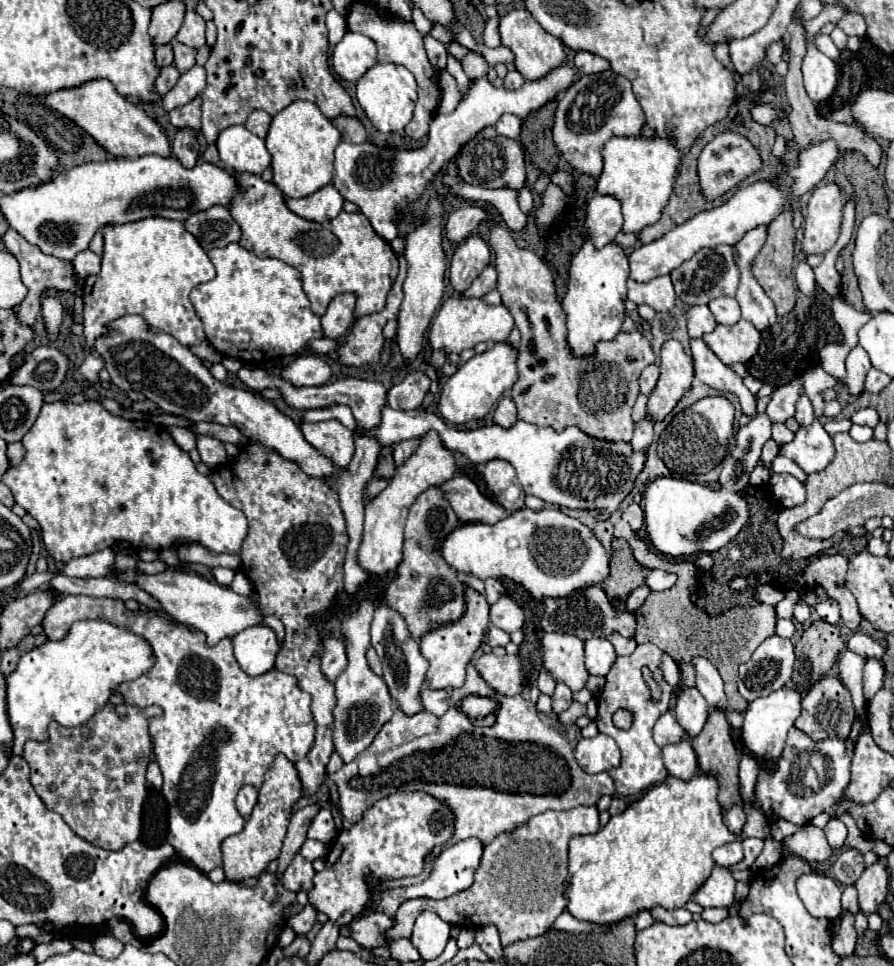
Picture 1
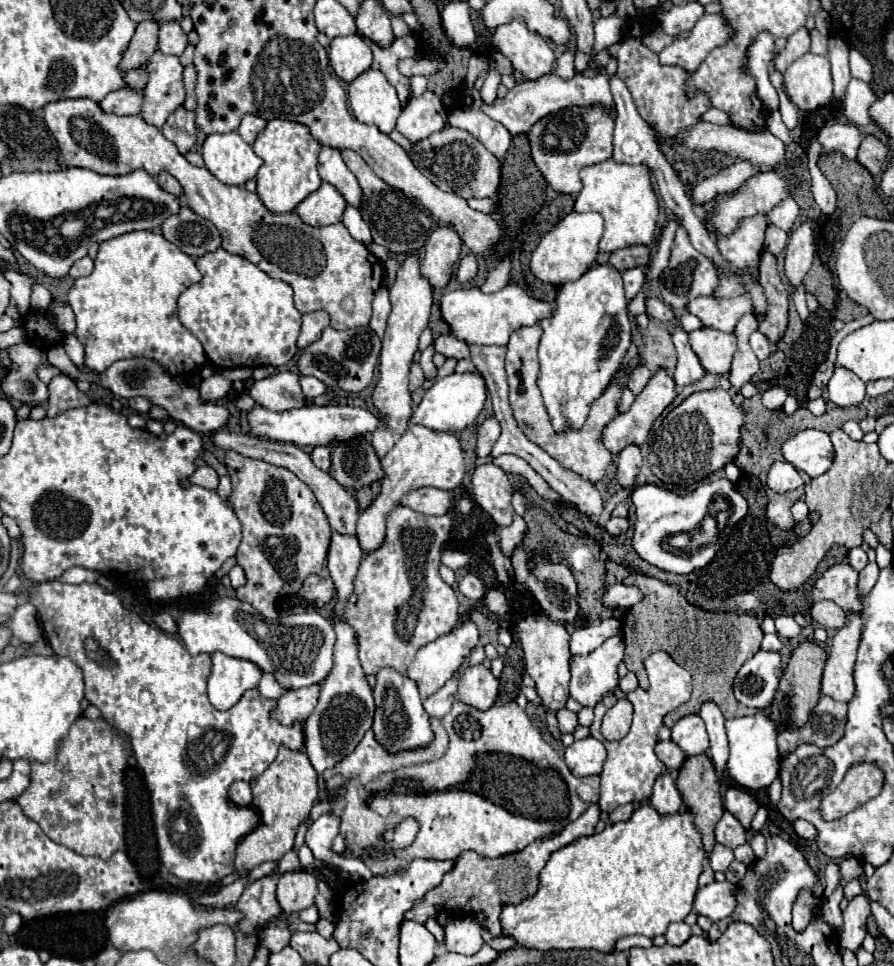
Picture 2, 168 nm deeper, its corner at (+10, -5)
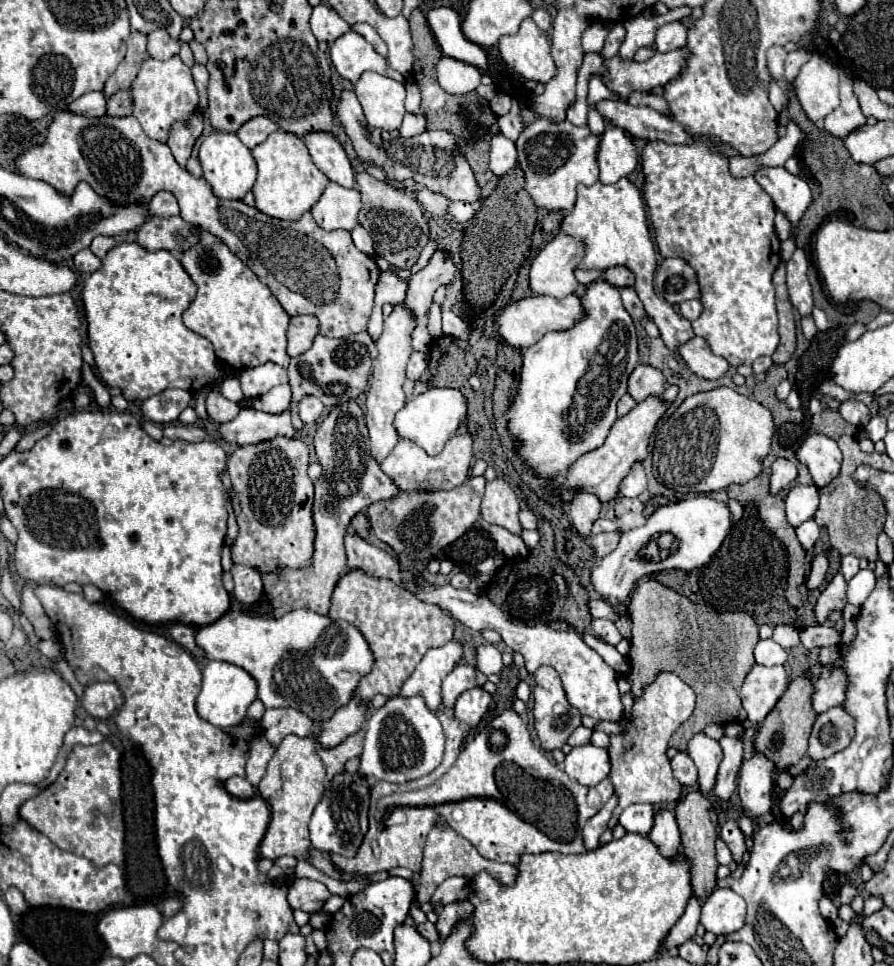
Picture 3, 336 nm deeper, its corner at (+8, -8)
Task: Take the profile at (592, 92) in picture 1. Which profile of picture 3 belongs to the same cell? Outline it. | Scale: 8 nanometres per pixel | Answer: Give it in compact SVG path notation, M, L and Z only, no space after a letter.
M536 119L516 139L518 167L524 173L524 189L538 209L570 211L576 201L578 185L596 183L596 143L600 137L592 135L588 127L576 127L570 121L544 123Z

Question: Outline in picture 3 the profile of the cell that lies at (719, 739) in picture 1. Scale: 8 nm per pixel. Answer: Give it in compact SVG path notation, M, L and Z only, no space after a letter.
M690 791L676 807L676 823L682 835L682 851L690 863L690 885L694 897L706 901L710 893L716 889L716 857L714 857L714 841L718 837L718 809L712 807L710 799L704 793Z

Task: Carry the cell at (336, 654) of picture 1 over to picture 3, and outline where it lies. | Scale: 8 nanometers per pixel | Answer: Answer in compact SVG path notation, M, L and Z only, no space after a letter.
M266 711L262 717L262 735L270 745L278 745L286 735L312 735L312 719L300 715L300 711Z

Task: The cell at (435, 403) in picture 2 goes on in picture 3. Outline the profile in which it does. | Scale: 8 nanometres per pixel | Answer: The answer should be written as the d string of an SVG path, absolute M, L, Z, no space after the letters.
M432 387L426 393L408 401L406 407L396 413L394 427L398 431L398 437L416 443L428 455L438 455L444 449L444 443L456 433L464 415L466 415L466 401L458 389L436 389L436 387Z

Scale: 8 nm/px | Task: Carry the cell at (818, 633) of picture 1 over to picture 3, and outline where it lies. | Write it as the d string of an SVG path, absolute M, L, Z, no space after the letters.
M802 675L798 679L792 679L776 707L766 715L766 719L760 723L758 735L754 739L754 749L760 751L768 761L776 765L776 773L786 771L788 767L796 765L806 749L808 749L808 735L812 731L814 715L812 715L812 705L810 705L810 695L812 695L812 681Z

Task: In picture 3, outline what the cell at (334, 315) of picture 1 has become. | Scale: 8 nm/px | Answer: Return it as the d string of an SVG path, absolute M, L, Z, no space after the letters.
M298 315L298 317L292 317L290 319L290 325L288 325L288 345L286 345L286 353L290 357L298 357L300 353L308 351L308 347L312 347L314 343L314 337L318 335L316 331L318 323L316 319L312 319L312 315Z

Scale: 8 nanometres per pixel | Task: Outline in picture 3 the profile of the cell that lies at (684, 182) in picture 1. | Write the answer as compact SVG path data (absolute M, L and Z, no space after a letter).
M610 267L608 271L604 271L604 279L622 289L622 287L632 287L634 285L634 279L632 279L632 273L626 269L626 267Z

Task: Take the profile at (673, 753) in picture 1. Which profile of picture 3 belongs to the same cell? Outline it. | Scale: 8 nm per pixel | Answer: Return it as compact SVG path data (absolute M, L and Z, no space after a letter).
M670 809L658 811L648 839L658 847L662 857L674 859L678 855L678 851L680 851L680 831L676 827L676 819L674 819L674 813Z

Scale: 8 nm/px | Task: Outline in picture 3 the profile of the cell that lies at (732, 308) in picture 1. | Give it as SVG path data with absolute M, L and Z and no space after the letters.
M698 299L682 301L682 303L678 305L678 309L680 309L680 315L682 315L682 317L686 317L688 321L694 321L694 319L698 319L698 315L702 313L702 303L700 303Z

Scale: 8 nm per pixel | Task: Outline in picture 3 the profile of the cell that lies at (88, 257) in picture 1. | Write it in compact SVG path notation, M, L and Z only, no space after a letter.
M82 249L80 253L74 255L74 269L80 271L80 275L84 275L84 277L98 271L100 265L102 265L102 261L90 249Z

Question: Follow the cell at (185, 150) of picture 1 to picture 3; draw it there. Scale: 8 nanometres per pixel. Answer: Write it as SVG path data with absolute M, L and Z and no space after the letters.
M166 191L156 193L156 197L148 205L148 211L154 217L174 217L174 215L180 213L178 203L176 203L176 197L174 195L168 195Z

